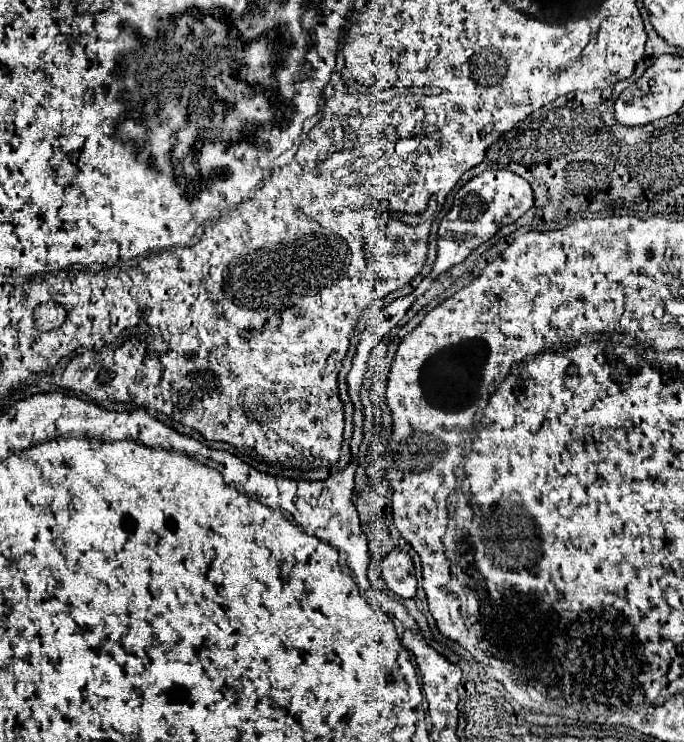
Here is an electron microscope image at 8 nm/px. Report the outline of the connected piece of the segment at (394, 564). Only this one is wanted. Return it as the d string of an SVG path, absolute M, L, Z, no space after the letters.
M401 549L387 553L381 559L379 569L381 569L381 575L383 575L389 591L399 595L401 599L415 597L417 579L415 579L415 567L413 567L409 553L405 553Z

